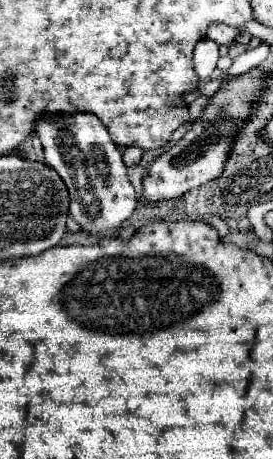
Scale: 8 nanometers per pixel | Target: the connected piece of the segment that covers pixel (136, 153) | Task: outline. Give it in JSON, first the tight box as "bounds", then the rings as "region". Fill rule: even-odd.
{"bounds":[123,145,143,167],"region":[[[135,145],[123,149],[123,159],[125,159],[125,165],[127,165],[127,167],[139,163],[141,155],[143,155],[143,149],[141,149],[141,147],[135,147]]]}

